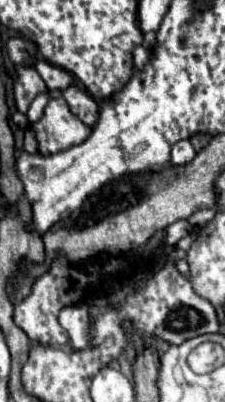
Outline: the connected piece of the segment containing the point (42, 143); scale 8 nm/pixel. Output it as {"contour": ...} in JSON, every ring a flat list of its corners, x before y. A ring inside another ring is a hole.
{"contour":[[65,98,49,100,43,116,29,126,37,136,41,154,57,154,59,150,83,142,83,138,91,134,91,128,71,112]]}

